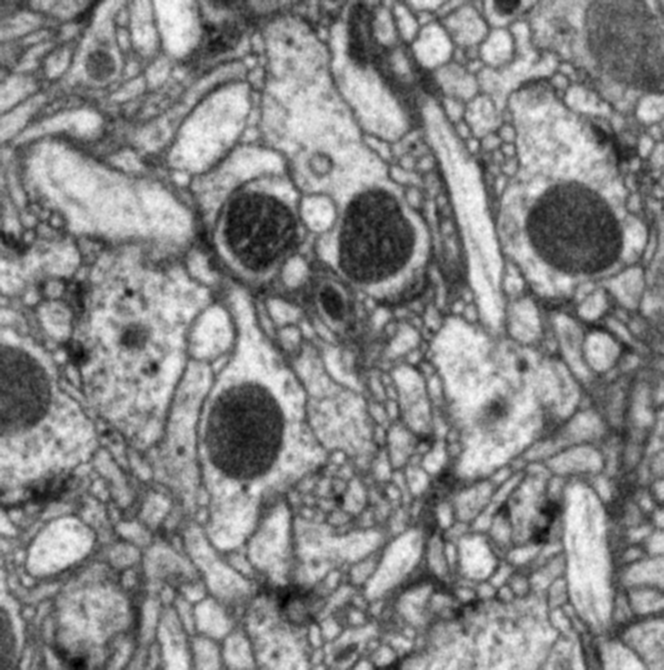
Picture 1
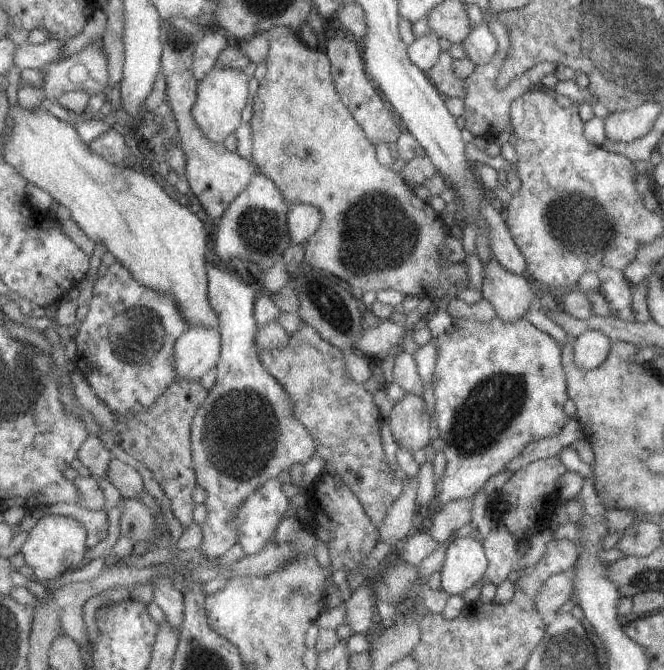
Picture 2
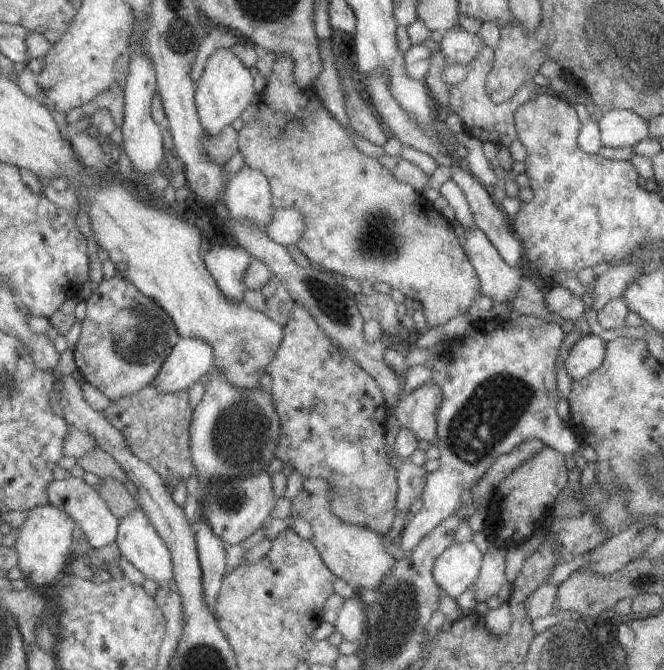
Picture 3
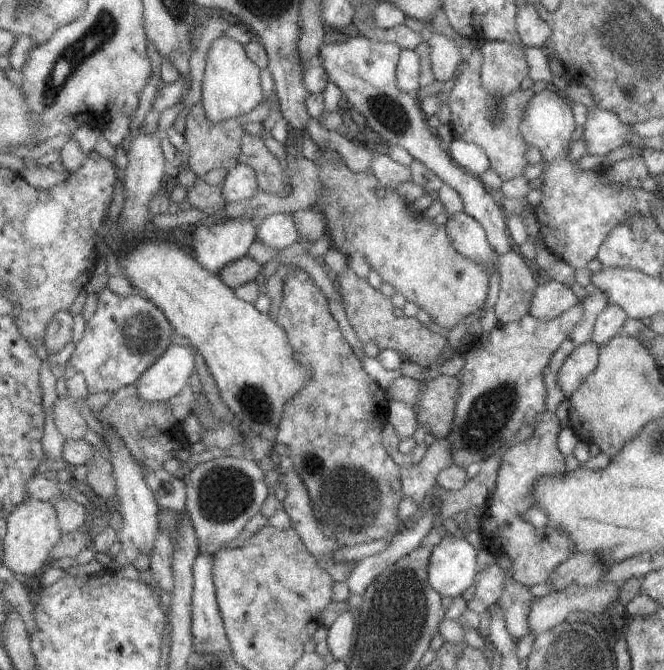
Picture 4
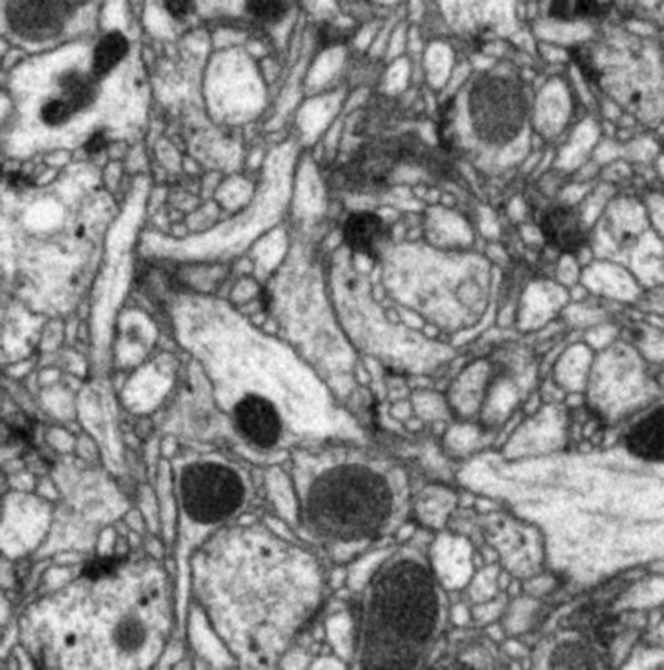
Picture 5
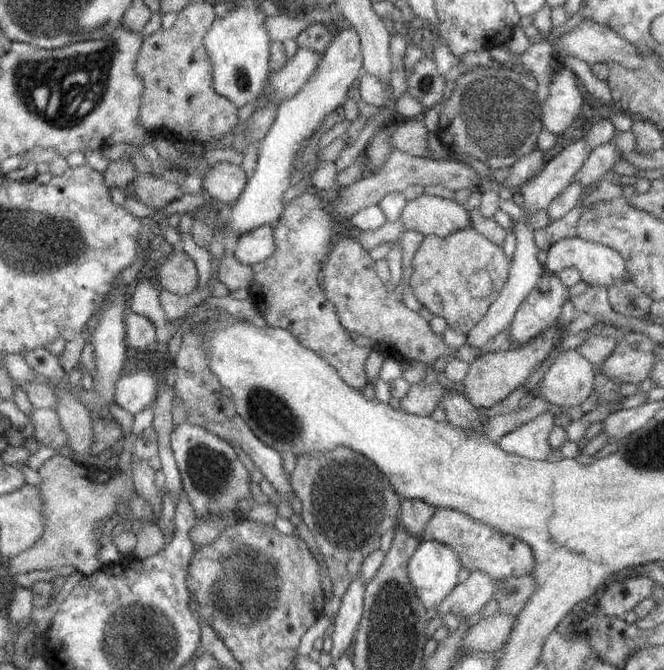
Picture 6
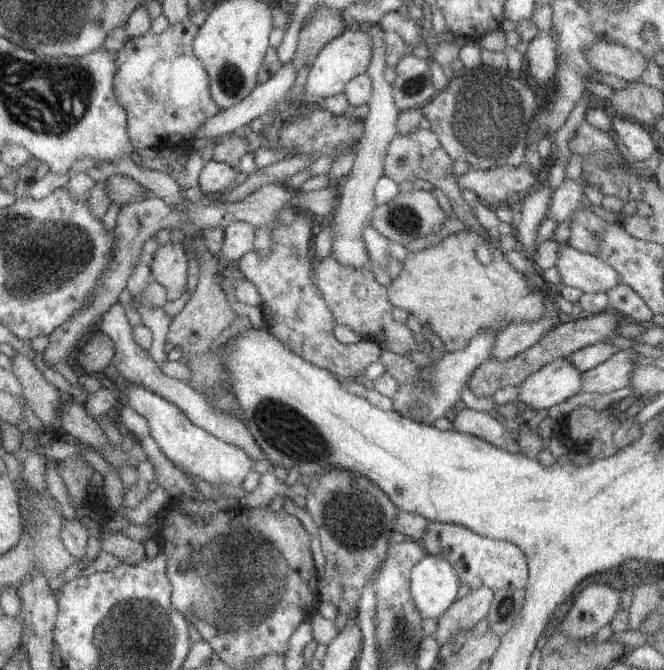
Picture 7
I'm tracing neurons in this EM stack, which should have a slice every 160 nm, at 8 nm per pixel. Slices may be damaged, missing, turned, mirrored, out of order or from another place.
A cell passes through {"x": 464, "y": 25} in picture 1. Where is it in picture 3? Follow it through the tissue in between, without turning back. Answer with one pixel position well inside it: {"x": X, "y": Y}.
{"x": 439, "y": 7}

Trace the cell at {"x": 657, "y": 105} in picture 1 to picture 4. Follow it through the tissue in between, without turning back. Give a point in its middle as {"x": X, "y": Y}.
{"x": 604, "y": 132}

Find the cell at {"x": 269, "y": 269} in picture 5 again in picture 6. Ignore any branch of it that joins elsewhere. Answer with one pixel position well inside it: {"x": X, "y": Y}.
{"x": 255, "y": 248}

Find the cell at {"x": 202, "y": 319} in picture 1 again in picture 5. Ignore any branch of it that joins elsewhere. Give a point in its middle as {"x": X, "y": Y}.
{"x": 153, "y": 384}

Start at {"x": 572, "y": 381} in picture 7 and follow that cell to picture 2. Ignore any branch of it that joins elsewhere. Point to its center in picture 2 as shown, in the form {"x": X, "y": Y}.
{"x": 594, "y": 350}

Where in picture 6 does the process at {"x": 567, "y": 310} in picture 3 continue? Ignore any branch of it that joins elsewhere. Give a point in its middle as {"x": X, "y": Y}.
{"x": 541, "y": 310}

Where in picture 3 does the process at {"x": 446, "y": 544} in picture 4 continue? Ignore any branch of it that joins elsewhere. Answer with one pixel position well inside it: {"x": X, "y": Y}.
{"x": 457, "y": 569}

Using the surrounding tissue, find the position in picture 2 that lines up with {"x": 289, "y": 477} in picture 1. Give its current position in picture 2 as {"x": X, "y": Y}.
{"x": 286, "y": 477}

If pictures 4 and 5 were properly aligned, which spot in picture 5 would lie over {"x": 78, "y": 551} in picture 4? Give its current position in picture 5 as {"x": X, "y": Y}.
{"x": 78, "y": 548}

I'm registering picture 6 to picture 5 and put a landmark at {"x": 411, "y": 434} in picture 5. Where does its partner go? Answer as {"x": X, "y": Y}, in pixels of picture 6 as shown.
{"x": 409, "y": 426}

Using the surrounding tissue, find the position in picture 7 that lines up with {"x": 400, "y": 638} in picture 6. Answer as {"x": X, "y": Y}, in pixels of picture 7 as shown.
{"x": 411, "y": 644}

